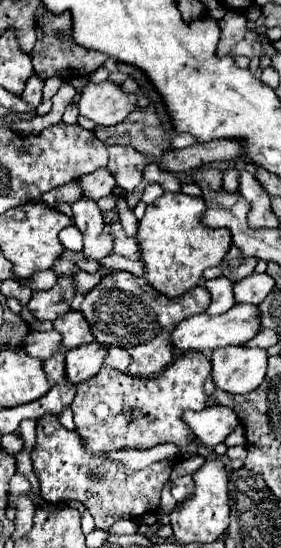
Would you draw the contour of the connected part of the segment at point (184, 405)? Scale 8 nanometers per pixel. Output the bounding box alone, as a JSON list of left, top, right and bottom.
[72,352,212,452]

